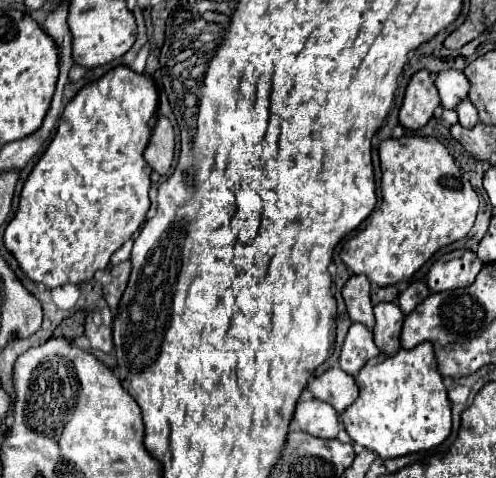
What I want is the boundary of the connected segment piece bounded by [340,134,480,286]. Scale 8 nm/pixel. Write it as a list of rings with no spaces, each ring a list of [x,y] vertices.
[[[404,134],[400,140],[384,140],[380,168],[382,204],[366,228],[344,242],[340,258],[354,274],[364,274],[378,286],[392,286],[408,282],[442,246],[462,240],[474,226],[480,200],[454,156],[432,136]]]

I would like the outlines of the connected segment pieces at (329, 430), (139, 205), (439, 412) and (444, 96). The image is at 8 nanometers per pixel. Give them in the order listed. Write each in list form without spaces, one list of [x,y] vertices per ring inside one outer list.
[[[320,400],[298,402],[294,420],[302,432],[316,438],[336,438],[338,434],[338,414],[336,410]]]
[[[116,66],[112,68],[110,72],[106,72],[98,82],[92,82],[88,86],[84,86],[70,102],[68,106],[64,108],[62,112],[62,118],[60,118],[60,126],[58,126],[58,132],[54,134],[50,146],[46,148],[46,152],[42,154],[42,158],[36,162],[34,170],[30,172],[24,188],[22,188],[22,194],[20,194],[20,208],[16,212],[16,216],[10,220],[10,224],[6,226],[6,232],[4,232],[4,244],[6,248],[16,256],[18,264],[22,266],[22,270],[28,274],[30,280],[36,280],[36,282],[42,282],[46,284],[48,288],[56,288],[56,286],[64,286],[68,282],[72,284],[80,284],[80,282],[86,282],[90,280],[98,270],[104,270],[110,262],[110,256],[128,240],[132,238],[140,226],[144,224],[146,220],[146,212],[150,208],[150,198],[148,198],[148,192],[150,192],[150,174],[152,174],[152,168],[148,168],[146,160],[144,160],[144,148],[148,146],[148,140],[152,136],[152,128],[158,120],[158,92],[156,92],[156,86],[154,86],[154,80],[150,74],[138,74],[134,72],[130,66]]]
[[[422,342],[412,350],[402,348],[394,356],[378,354],[358,372],[356,384],[360,396],[342,414],[346,432],[356,444],[374,450],[382,458],[398,458],[412,452],[432,450],[450,436],[450,400],[436,368],[432,344]]]
[[[444,70],[436,78],[436,88],[442,100],[442,106],[448,110],[454,110],[464,98],[468,98],[470,82],[468,78],[458,70]]]

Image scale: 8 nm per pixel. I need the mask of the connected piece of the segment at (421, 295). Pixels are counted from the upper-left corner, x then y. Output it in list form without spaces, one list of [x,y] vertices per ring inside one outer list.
[[[416,280],[416,282],[410,282],[410,284],[400,292],[400,296],[398,296],[398,306],[402,308],[404,314],[408,314],[408,312],[412,312],[418,304],[422,304],[428,296],[430,296],[430,290],[428,290],[426,282]]]

